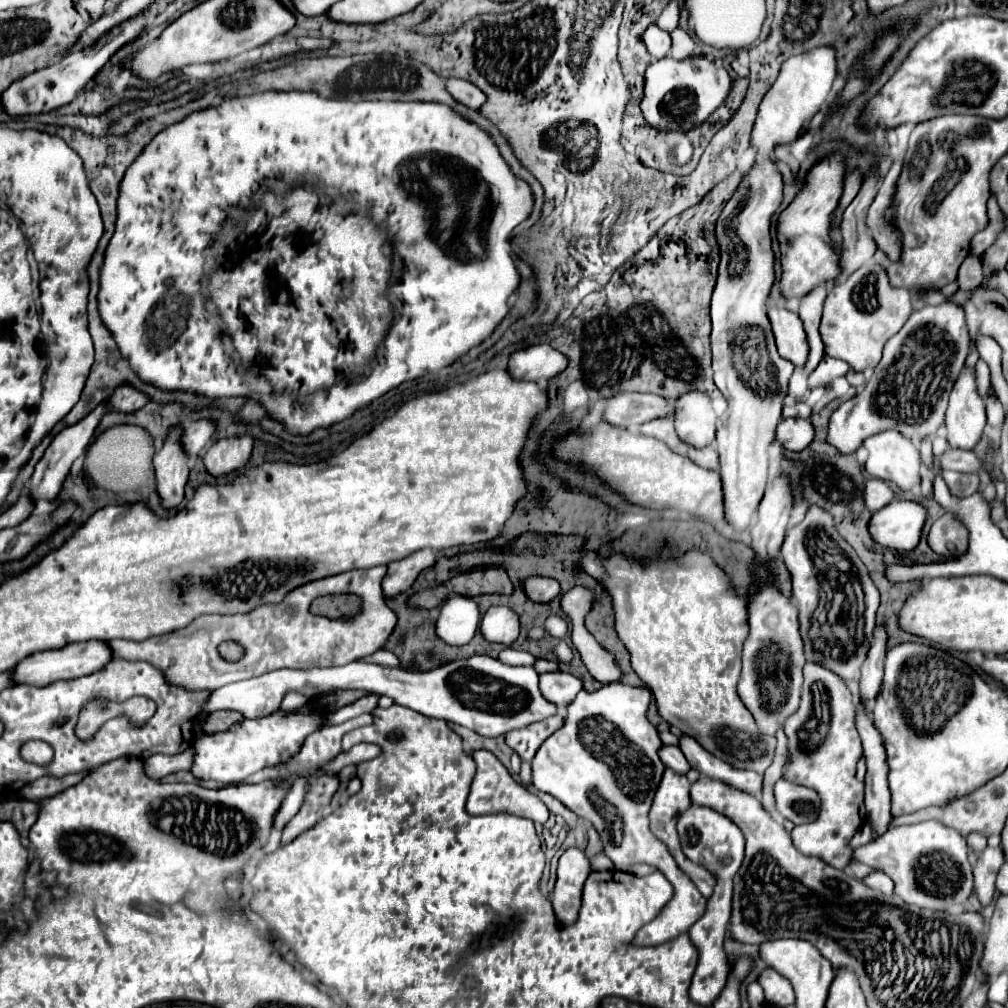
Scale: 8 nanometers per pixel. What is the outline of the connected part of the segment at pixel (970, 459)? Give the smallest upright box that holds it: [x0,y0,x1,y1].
[940,447,980,473]

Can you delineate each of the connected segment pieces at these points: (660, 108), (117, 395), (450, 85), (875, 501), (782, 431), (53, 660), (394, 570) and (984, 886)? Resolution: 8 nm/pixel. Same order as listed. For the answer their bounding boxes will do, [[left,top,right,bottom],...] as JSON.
[[640,57,732,133],[112,385,148,413],[446,79,486,109],[864,479,894,511],[776,419,814,451],[14,641,112,685],[382,549,436,597],[974,845,1006,905]]

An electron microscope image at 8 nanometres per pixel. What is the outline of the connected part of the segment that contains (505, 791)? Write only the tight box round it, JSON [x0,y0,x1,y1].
[466,749,550,823]

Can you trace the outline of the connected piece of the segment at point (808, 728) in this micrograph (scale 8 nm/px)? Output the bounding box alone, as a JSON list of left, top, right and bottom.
[784,661,867,869]

